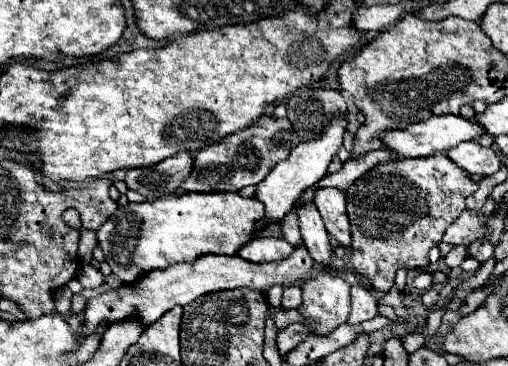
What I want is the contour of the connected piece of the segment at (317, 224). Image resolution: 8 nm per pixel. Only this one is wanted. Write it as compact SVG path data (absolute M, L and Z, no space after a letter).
M299 200L295 206L295 212L299 216L299 228L303 242L311 254L311 258L323 266L329 264L333 256L333 248L329 244L329 234L323 226L323 218L319 216L317 208L313 202L303 202Z

